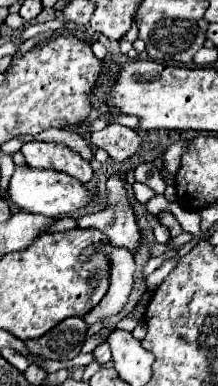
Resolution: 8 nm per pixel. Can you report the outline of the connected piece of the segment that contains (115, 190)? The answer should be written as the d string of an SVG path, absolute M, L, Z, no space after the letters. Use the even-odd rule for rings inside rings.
M120 172L108 176L106 192L108 192L108 206L102 210L102 216L80 216L78 226L98 228L112 240L112 244L126 246L134 254L140 244L140 232L136 226L134 208L128 200L126 180Z

